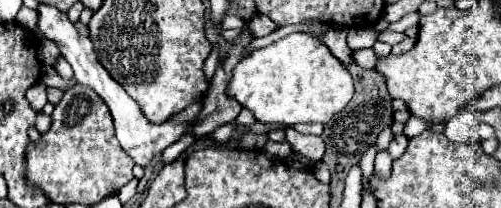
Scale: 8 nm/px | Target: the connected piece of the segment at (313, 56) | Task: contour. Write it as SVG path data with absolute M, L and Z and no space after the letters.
M289 34L267 48L251 52L233 68L229 94L249 108L259 122L327 124L339 114L355 94L353 76L325 44L307 34Z

